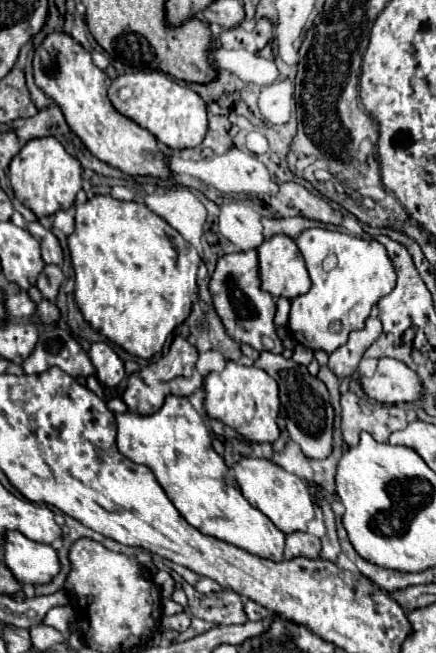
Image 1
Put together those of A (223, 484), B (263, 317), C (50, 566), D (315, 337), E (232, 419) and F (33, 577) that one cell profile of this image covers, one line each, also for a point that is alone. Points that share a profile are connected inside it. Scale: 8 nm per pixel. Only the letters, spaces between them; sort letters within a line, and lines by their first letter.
A
B
C F
D
E

